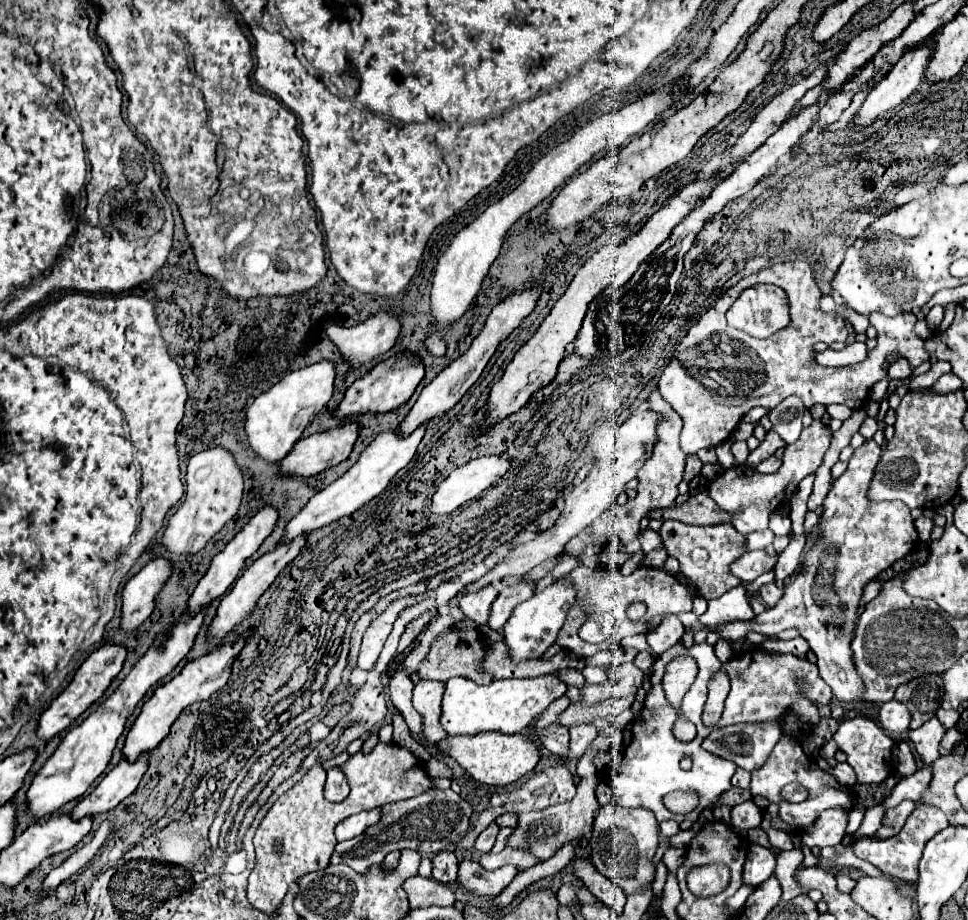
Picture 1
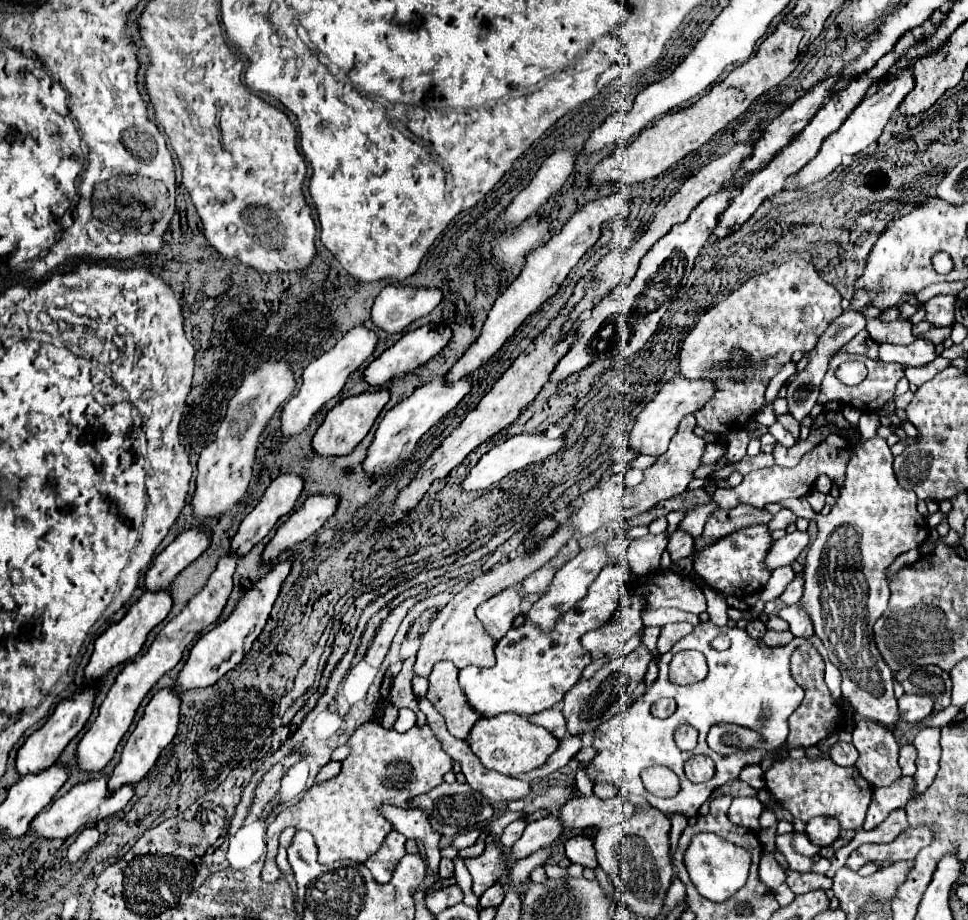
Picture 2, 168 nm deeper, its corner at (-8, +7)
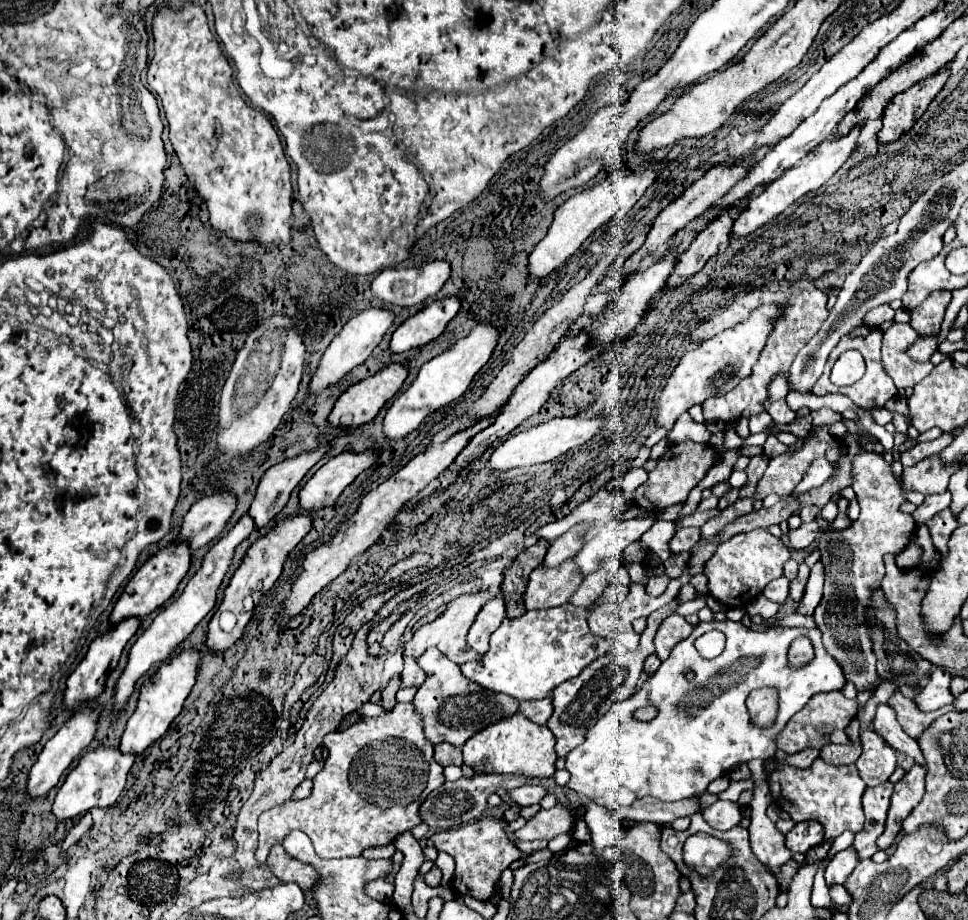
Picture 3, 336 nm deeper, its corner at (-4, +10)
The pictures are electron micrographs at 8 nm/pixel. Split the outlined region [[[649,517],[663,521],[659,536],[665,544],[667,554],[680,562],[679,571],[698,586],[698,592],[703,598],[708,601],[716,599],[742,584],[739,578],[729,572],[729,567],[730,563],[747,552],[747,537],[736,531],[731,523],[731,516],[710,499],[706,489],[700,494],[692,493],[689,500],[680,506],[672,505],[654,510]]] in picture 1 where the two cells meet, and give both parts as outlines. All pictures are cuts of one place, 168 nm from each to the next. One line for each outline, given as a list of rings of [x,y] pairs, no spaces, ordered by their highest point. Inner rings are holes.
[[[706,489],[700,494],[691,494],[688,501],[680,506],[672,505],[650,512],[651,519],[676,520],[688,525],[708,526],[731,521],[731,516],[710,499]]]
[[[667,519],[662,523],[659,536],[665,544],[669,557],[676,558],[680,562],[679,571],[698,586],[698,592],[706,600],[716,599],[731,588],[742,584],[739,578],[729,572],[729,567],[730,563],[747,552],[747,537],[740,535],[731,521],[716,525],[696,526]]]

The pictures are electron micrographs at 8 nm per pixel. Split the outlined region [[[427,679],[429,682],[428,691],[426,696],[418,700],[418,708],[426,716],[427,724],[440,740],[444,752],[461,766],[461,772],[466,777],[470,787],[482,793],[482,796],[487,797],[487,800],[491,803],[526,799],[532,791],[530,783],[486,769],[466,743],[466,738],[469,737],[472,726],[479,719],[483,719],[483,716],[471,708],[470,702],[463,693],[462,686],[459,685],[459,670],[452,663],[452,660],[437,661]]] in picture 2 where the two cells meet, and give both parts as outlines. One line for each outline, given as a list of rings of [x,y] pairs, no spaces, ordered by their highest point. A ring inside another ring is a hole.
[[[440,660],[434,664],[426,699],[445,719],[446,728],[458,740],[469,737],[472,726],[483,716],[471,708],[470,702],[459,685],[459,670],[452,660]]]
[[[425,696],[418,700],[418,708],[426,716],[427,724],[430,729],[432,729],[435,736],[438,737],[438,740],[440,740],[444,752],[461,766],[461,772],[464,774],[464,777],[466,777],[466,781],[472,789],[482,793],[482,796],[487,797],[487,800],[491,803],[516,801],[518,799],[524,800],[530,795],[530,791],[532,791],[530,783],[514,777],[509,777],[509,775],[502,775],[502,773],[497,773],[497,771],[486,769],[486,767],[482,765],[482,762],[479,761],[478,757],[474,756],[474,753],[471,752],[470,746],[468,746],[466,740],[458,740],[449,733],[448,728],[446,728],[444,717],[436,711],[434,705],[432,705]]]

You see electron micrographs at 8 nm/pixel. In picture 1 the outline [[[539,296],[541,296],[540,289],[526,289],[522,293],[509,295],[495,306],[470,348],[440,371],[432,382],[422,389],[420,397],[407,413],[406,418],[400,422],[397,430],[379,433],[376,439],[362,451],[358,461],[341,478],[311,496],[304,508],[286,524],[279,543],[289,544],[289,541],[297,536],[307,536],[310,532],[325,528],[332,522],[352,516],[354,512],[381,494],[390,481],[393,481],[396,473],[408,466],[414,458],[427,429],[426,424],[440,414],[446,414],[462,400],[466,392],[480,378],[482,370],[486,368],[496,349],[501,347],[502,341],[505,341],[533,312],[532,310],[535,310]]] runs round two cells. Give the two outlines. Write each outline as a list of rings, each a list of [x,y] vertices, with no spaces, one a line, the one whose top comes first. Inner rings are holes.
[[[526,289],[522,293],[509,295],[503,302],[495,306],[486,319],[480,334],[472,341],[470,348],[440,371],[432,382],[422,389],[420,397],[407,413],[406,418],[397,427],[398,436],[408,437],[419,426],[426,426],[433,418],[440,416],[440,414],[446,414],[450,408],[454,408],[480,378],[483,373],[482,370],[486,368],[496,349],[501,347],[502,341],[505,341],[521,325],[522,321],[533,312],[532,310],[535,310],[539,296],[541,296],[540,289]]]
[[[425,425],[419,426],[408,437],[399,437],[397,431],[379,433],[376,439],[362,451],[358,461],[341,478],[311,496],[304,508],[286,524],[279,543],[289,544],[289,541],[294,540],[297,536],[307,536],[310,532],[325,528],[332,522],[352,516],[354,512],[371,502],[373,498],[383,492],[390,481],[393,481],[398,471],[409,465],[426,429]]]

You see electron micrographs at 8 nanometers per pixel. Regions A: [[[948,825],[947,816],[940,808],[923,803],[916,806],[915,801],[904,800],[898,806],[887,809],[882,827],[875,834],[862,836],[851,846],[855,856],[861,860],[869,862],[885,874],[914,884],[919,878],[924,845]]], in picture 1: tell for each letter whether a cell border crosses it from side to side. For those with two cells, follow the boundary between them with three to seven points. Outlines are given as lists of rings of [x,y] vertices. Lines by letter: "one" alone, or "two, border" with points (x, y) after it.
A: two, border (916, 806), (909, 813), (896, 834), (887, 838), (878, 838), (872, 835)

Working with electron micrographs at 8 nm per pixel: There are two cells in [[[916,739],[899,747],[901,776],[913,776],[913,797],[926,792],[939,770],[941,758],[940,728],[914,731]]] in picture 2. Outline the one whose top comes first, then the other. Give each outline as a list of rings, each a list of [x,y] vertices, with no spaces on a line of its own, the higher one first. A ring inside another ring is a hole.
[[[922,728],[914,731],[913,735],[916,735],[916,739],[911,739],[911,743],[917,752],[913,797],[918,797],[927,791],[939,770],[940,728]]]
[[[911,742],[899,747],[899,765],[901,776],[913,776],[916,773],[917,752]]]

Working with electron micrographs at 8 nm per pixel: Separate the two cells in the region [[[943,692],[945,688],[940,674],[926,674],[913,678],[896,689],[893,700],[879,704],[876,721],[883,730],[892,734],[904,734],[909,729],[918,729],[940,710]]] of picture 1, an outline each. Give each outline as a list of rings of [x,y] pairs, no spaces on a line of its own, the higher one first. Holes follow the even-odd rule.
[[[926,674],[909,680],[896,689],[894,699],[902,702],[911,714],[909,729],[918,729],[940,710],[944,682],[940,674]]]
[[[893,699],[879,704],[876,721],[886,732],[904,734],[909,731],[911,714],[902,702]]]

